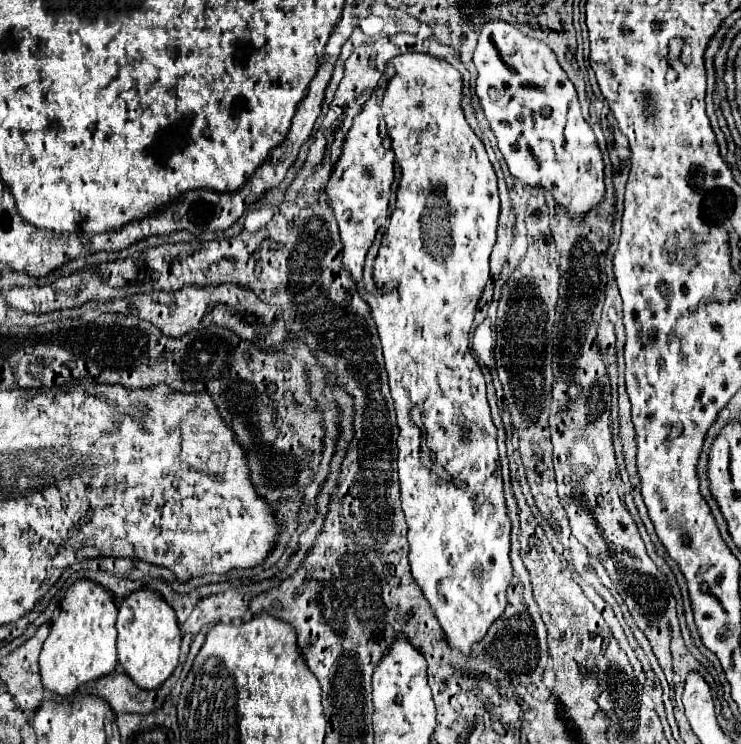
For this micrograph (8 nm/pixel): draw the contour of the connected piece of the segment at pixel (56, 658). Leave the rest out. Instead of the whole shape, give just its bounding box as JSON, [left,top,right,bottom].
[39,579,117,695]

